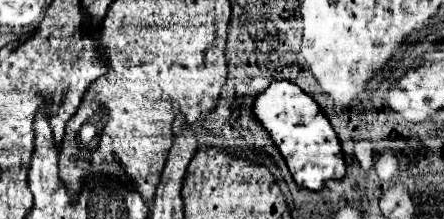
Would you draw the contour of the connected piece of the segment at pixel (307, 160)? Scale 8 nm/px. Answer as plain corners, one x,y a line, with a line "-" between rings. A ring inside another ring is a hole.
273,81
269,89
257,95
253,105
257,121
269,131
275,145
279,147
281,155
287,161
287,167
299,187
321,191
325,189
325,181
329,179
343,179
345,177
345,159
341,151
341,143
337,133
333,131
327,115
321,107
303,93
291,81

